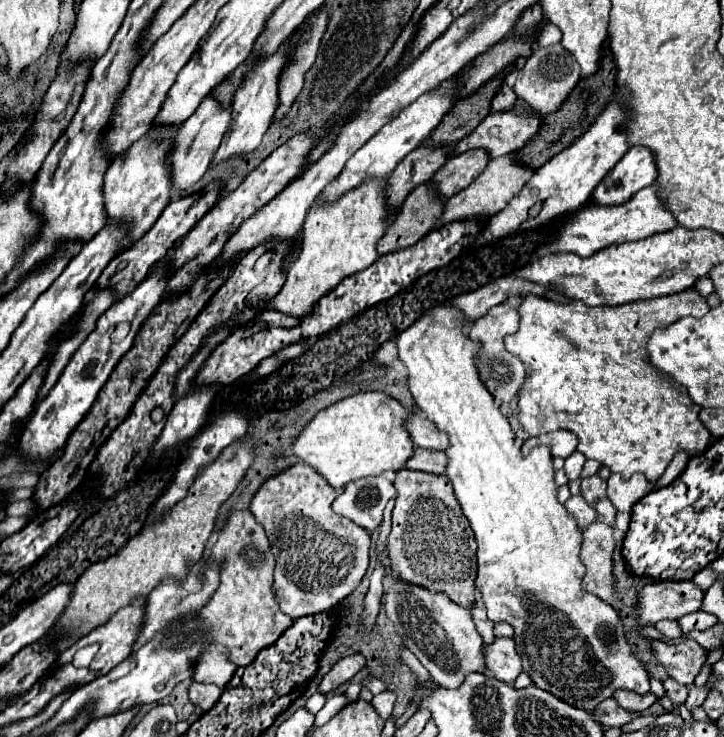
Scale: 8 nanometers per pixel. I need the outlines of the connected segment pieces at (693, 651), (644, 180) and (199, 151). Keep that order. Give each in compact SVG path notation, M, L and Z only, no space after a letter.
M651 639L649 645L653 649L657 663L663 665L669 677L673 677L675 681L687 687L695 681L697 673L705 665L705 649L693 639L685 639L677 645L669 645L659 639Z
M631 147L627 155L595 187L593 197L599 205L619 205L639 189L653 185L657 179L655 157L649 147Z
M209 93L201 101L197 111L181 125L181 131L175 137L173 151L171 151L171 157L169 157L171 171L173 171L173 181L175 181L173 195L177 195L179 191L187 189L189 185L193 185L195 181L201 179L201 175L211 165L211 157L215 157L215 149L219 149L219 145L223 141L223 133L227 133L227 125L231 125L231 107L223 109L223 105L215 103L211 93Z

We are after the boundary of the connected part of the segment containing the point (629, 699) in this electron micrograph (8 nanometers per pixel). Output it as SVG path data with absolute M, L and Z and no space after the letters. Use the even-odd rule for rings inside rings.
M615 691L613 693L613 699L619 703L619 705L623 705L623 709L631 709L631 711L645 711L645 709L649 709L653 703L655 703L655 695L653 693L647 693L647 695L637 695L637 693L633 693L633 691Z

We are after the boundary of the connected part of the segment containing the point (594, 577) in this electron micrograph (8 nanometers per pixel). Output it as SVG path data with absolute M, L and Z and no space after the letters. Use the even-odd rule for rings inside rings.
M599 521L591 523L583 529L583 543L581 543L581 561L585 565L583 577L583 591L601 597L605 603L613 603L615 589L611 583L611 557L615 551L613 529Z

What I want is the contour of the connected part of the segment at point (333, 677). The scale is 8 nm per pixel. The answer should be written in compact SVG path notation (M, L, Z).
M349 655L341 661L335 663L335 667L323 677L323 681L319 683L319 693L329 693L335 691L339 685L347 683L357 671L361 671L365 667L365 657L363 655Z

